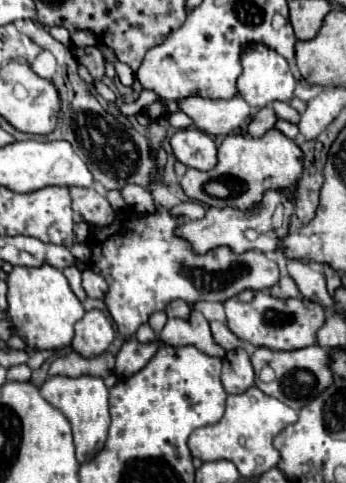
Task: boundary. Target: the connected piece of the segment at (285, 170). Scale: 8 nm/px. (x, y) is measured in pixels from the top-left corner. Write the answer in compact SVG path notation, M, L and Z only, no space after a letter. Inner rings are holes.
M277 128L261 138L229 134L219 146L219 164L207 172L187 168L185 176L181 178L181 188L191 200L199 200L207 206L249 210L261 204L267 190L295 190L303 174L303 160L301 148Z

